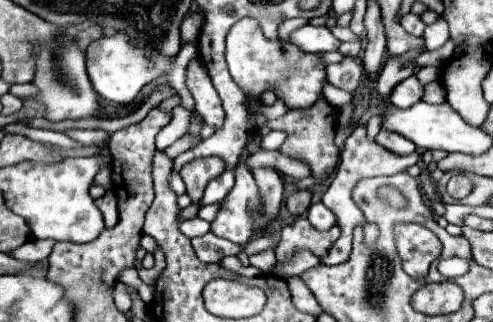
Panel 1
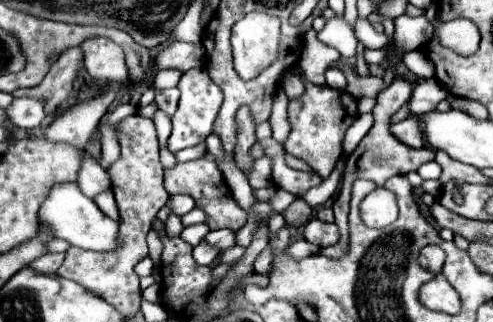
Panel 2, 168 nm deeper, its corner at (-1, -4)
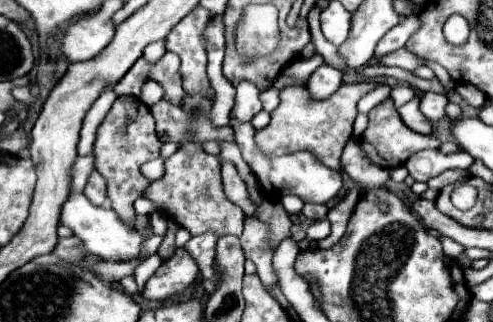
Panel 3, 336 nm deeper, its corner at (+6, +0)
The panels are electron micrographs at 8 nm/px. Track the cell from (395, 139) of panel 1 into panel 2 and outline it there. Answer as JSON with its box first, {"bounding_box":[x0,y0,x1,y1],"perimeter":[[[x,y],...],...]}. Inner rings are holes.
{"bounding_box":[392,115,424,147],"perimeter":[[[410,115],[408,119],[400,121],[400,123],[394,123],[392,125],[392,133],[404,141],[406,145],[410,147],[422,147],[424,145],[424,133],[422,133],[422,125],[420,125],[420,119]]]}

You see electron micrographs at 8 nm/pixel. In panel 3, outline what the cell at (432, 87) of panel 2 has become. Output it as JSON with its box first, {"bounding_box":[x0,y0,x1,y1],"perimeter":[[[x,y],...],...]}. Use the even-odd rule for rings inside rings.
{"bounding_box":[419,93,449,119],"perimeter":[[[423,93],[421,101],[419,101],[419,109],[427,119],[441,119],[445,115],[445,105],[449,103],[449,99],[445,95],[437,95],[437,93]]]}

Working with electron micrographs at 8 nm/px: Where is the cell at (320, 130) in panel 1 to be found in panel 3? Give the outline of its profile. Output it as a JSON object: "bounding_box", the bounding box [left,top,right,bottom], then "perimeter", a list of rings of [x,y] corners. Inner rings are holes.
{"bounding_box":[257,83,377,169],"perimeter":[[[357,83],[357,85],[341,85],[327,99],[313,99],[307,87],[285,87],[281,89],[281,103],[275,111],[271,111],[269,127],[257,131],[257,145],[265,155],[289,155],[297,151],[313,153],[323,165],[329,169],[339,169],[339,157],[345,143],[351,137],[351,127],[357,115],[357,101],[377,87],[377,83]]]}

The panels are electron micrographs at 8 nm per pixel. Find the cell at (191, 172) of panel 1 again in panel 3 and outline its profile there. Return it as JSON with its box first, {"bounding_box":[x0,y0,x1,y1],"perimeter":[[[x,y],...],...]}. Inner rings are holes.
{"bounding_box":[145,143,245,237],"perimeter":[[[183,143],[181,149],[165,161],[165,175],[149,185],[145,197],[157,201],[157,205],[161,205],[159,211],[179,221],[179,225],[189,229],[191,235],[213,231],[219,237],[221,235],[239,237],[243,233],[245,213],[241,211],[241,207],[231,203],[223,193],[219,169],[221,169],[219,157],[205,153],[199,143]]]}

